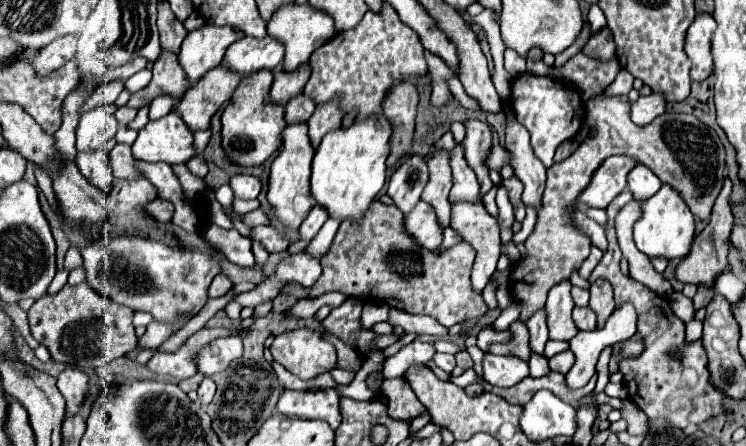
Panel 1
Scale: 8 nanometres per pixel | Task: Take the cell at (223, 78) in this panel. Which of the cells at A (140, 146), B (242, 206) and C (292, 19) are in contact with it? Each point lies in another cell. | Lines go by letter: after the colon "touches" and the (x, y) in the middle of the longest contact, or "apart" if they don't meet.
A: touches (184, 121)
B: apart
C: apart

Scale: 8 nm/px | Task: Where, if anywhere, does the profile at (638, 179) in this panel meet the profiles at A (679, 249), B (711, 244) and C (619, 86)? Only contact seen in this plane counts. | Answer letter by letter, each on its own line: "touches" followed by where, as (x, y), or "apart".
A: touches (651, 195)
B: apart
C: apart

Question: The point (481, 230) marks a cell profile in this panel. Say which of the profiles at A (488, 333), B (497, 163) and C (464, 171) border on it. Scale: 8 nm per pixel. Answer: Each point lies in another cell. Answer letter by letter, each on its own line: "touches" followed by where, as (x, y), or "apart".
A: apart
B: apart
C: touches (467, 202)

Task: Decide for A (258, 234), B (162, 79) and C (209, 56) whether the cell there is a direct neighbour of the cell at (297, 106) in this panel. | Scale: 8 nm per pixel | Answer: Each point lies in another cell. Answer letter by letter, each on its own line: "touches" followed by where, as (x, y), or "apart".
A: apart
B: apart
C: apart

